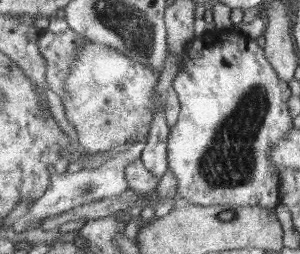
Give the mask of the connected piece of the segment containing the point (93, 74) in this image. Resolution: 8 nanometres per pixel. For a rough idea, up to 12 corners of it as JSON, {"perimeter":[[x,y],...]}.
{"perimeter":[[92,40],[62,98],[97,156],[149,141],[166,108],[150,65]]}

